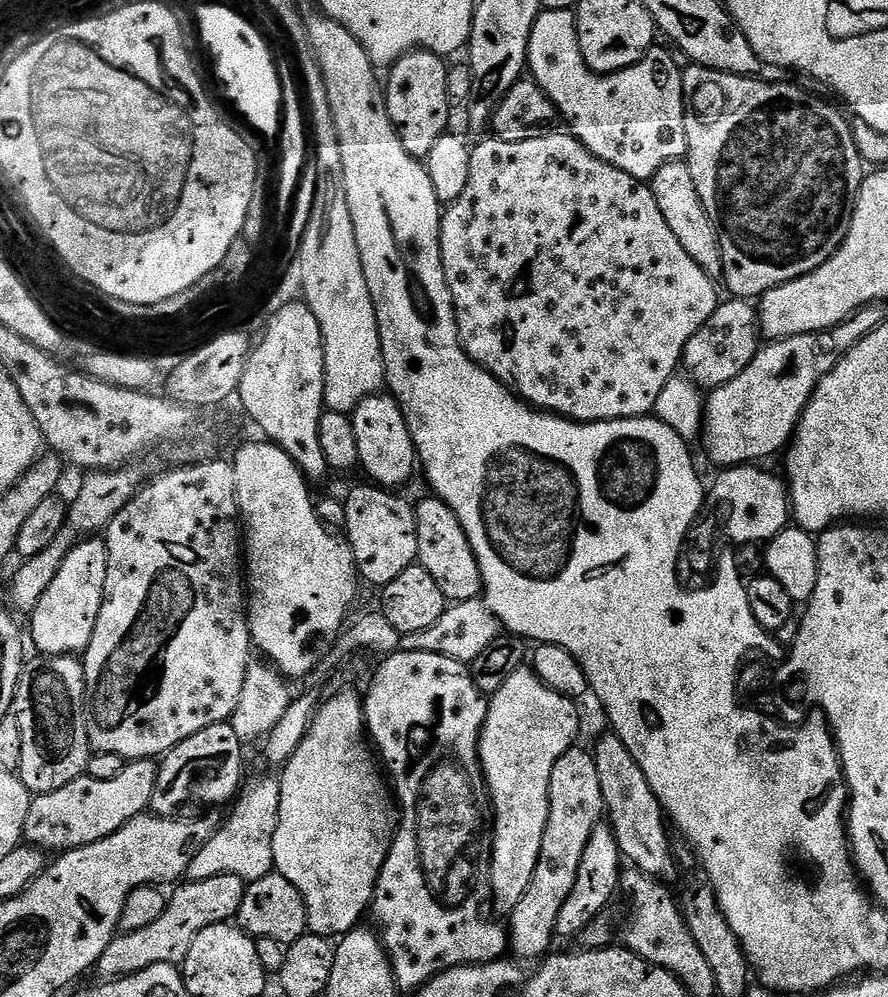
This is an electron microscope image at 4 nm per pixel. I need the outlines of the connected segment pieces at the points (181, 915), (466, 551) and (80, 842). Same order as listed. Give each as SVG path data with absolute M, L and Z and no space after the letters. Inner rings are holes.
M226 873L205 880L188 880L180 886L176 893L168 896L166 910L162 918L154 922L154 926L117 935L110 946L106 946L95 967L95 971L100 972L101 981L121 980L123 976L141 972L155 964L183 965L186 954L190 954L194 938L198 938L198 934L206 930L206 926L226 924L235 918L242 906L246 881L242 877Z
M428 494L425 500L415 501L416 521L418 522L418 554L419 564L426 574L438 582L442 594L449 602L466 602L475 600L481 595L482 585L478 558L474 558L474 550L470 550L470 538L466 538L466 530L462 530L462 522L434 494Z
M155 759L134 760L125 763L118 778L95 780L85 774L74 782L66 782L62 790L50 790L50 794L41 796L33 795L32 805L26 814L24 840L45 853L59 854L71 848L90 846L122 830L122 826L130 823L135 816L145 815L149 811L157 771Z

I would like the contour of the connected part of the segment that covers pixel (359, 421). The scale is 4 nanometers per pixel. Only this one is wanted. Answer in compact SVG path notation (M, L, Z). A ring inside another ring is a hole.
M377 394L366 398L358 405L352 413L352 425L354 426L354 438L358 441L359 467L364 468L364 472L373 485L387 488L389 490L400 490L400 487L411 478L417 475L418 461L416 458L416 447L410 438L410 430L406 426L406 418L402 414L400 404L390 394Z

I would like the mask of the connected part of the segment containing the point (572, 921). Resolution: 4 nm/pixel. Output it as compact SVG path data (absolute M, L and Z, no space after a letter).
M607 822L597 824L590 834L590 842L586 842L586 850L582 854L582 862L578 866L578 878L574 878L574 890L570 890L570 898L566 898L566 903L562 905L562 914L558 914L556 936L559 939L572 940L575 936L576 939L583 937L584 931L601 919L600 911L611 902L612 895L617 895L622 875L620 864L622 865L622 853L612 833L611 824Z

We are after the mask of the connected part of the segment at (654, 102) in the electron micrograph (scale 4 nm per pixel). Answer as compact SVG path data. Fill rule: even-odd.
M550 10L549 12L541 11L540 17L534 22L534 30L530 34L530 42L528 43L528 63L527 71L530 73L531 79L538 82L538 86L542 86L542 90L552 99L557 113L569 124L571 135L582 142L582 146L586 146L586 150L590 150L590 154L594 154L602 162L606 162L610 166L614 166L618 170L622 170L626 174L630 174L634 178L645 182L651 181L652 176L658 174L658 170L662 170L662 166L666 166L675 160L684 160L688 154L688 143L686 142L686 122L684 121L684 77L682 75L681 65L676 65L676 60L661 46L653 46L649 48L646 55L643 56L637 64L632 64L629 68L624 68L621 72L610 72L601 74L593 72L589 68L588 63L582 58L582 50L576 45L576 13L575 11L567 12L566 10Z

